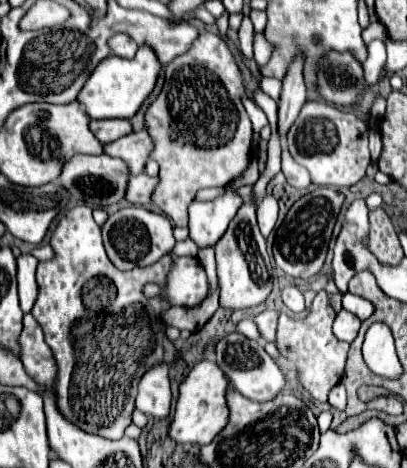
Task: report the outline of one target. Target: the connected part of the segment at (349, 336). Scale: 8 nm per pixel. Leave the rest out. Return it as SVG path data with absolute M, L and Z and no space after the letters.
M342 309L336 315L336 321L333 323L332 331L338 339L342 339L346 343L352 343L356 339L356 335L358 335L360 326L361 320L356 315L352 315L350 311Z

